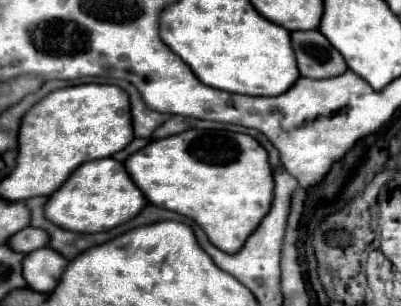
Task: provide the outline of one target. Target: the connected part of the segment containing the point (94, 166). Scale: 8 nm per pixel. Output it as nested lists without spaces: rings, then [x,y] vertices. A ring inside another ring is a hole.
[[[106,157],[82,163],[82,167],[78,167],[78,171],[74,171],[74,175],[70,175],[70,179],[66,179],[66,183],[48,197],[44,205],[44,217],[68,231],[98,233],[130,221],[142,211],[144,205],[146,199],[128,177],[124,165],[112,157]]]

